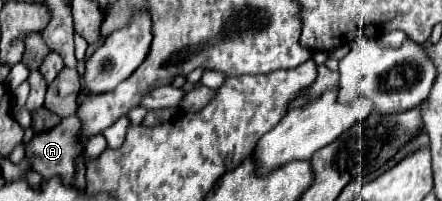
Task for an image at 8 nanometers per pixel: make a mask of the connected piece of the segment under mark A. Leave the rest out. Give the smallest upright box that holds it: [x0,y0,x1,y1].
[23,115,83,183]

